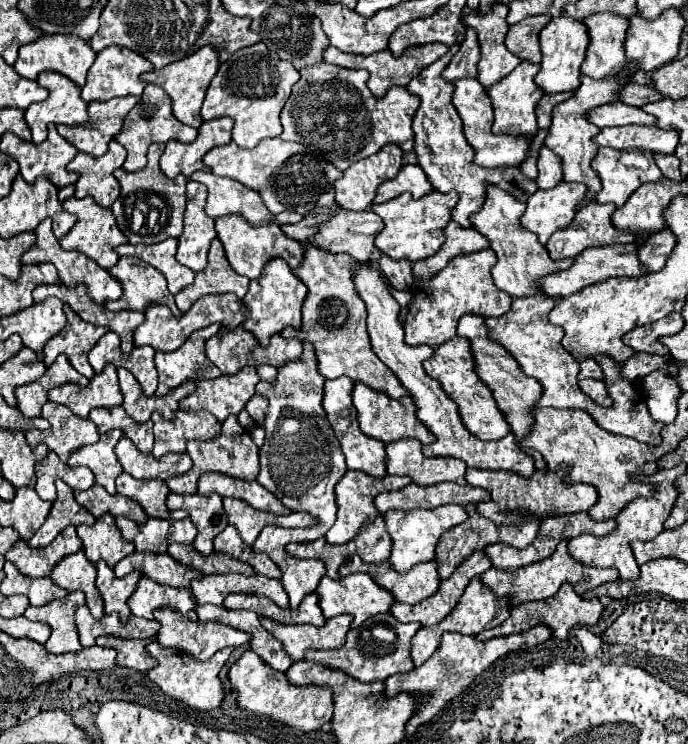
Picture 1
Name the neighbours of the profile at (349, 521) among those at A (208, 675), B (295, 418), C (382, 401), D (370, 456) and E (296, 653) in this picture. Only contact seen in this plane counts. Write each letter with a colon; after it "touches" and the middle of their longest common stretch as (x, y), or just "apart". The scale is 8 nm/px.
A: apart
B: touches (335, 502)
C: apart
D: touches (367, 474)
E: apart

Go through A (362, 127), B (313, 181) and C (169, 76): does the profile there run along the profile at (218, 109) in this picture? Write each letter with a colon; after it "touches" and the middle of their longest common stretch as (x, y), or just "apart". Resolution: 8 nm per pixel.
A: touches (285, 103)
B: touches (255, 145)
C: touches (206, 92)

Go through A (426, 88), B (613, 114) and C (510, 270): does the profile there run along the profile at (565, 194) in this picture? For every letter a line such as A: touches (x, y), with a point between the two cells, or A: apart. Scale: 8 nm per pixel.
A: touches (530, 195)
B: apart
C: touches (527, 229)

